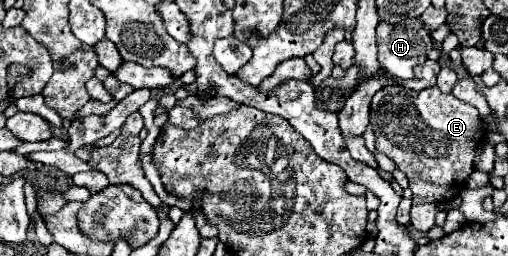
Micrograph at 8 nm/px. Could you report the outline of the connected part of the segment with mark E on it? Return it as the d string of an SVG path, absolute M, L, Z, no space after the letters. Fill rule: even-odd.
M398 83L386 85L372 97L370 123L376 133L376 149L388 155L402 173L406 173L412 189L412 203L442 203L456 197L468 175L474 171L474 155L478 145L484 139L484 123L478 115L478 109L466 101L456 99L454 95L442 93L438 87L424 91L410 91Z

